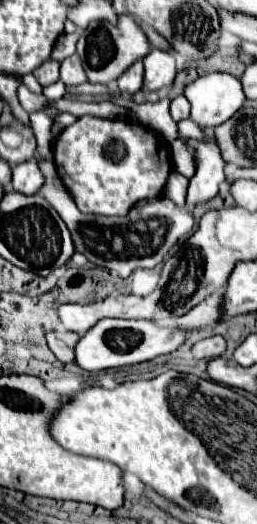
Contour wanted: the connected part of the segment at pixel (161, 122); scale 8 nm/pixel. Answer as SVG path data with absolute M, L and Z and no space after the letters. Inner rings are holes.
M97 95L93 99L98 102L110 101L116 103L116 105L134 109L134 111L138 113L140 121L142 121L146 127L158 131L168 143L171 143L178 138L176 123L174 123L174 119L170 117L170 111L168 111L168 105L170 105L170 99L168 99L168 97L158 99L156 103L142 103L142 105L137 105L131 99L127 99L127 97L123 95L119 97Z

